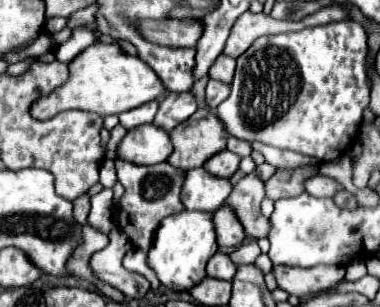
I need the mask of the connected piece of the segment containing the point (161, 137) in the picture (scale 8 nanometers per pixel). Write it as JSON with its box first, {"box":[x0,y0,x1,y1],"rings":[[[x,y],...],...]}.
{"box":[118,124,170,166],"rings":[[[146,124],[138,126],[138,130],[130,130],[118,146],[118,158],[140,166],[166,162],[170,154],[170,134],[156,124]]]}

